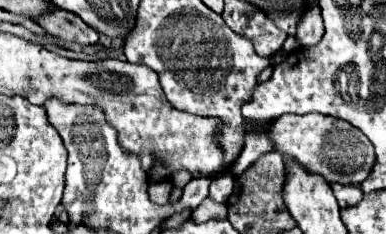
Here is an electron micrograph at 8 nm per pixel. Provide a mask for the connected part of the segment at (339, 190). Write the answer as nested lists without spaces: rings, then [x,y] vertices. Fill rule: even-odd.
[[[333,183],[333,193],[339,201],[339,207],[351,207],[363,199],[363,191],[357,185],[343,185],[343,183]]]

